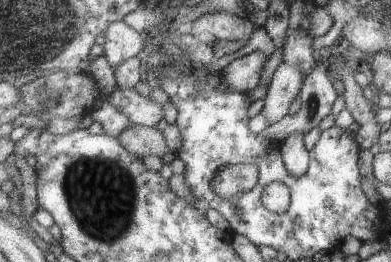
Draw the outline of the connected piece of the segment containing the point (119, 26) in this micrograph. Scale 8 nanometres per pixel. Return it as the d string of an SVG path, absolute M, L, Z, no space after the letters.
M123 20L113 22L105 30L104 53L108 64L112 68L121 66L130 58L137 57L143 49L141 32L127 26Z

